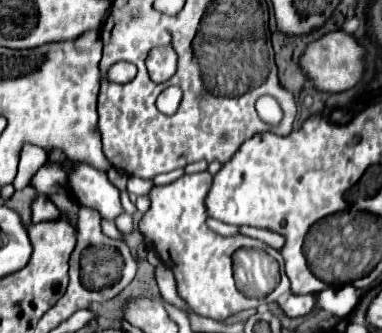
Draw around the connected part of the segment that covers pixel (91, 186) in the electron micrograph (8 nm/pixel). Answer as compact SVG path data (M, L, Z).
M49 150L47 162L75 166L75 170L71 170L71 178L67 178L67 186L81 206L97 210L107 220L115 220L123 212L119 202L119 190L111 186L105 172L95 170L93 166L87 166L83 162L67 160L63 150Z

